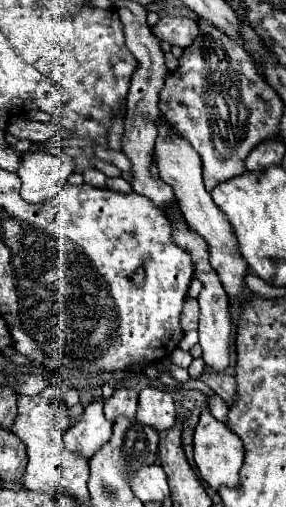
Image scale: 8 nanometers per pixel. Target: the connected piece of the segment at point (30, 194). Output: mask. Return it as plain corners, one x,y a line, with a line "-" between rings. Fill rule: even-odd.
50,152
26,154
18,168
22,180
20,196
30,204
48,202
62,190
72,170
74,160
70,156
56,156

